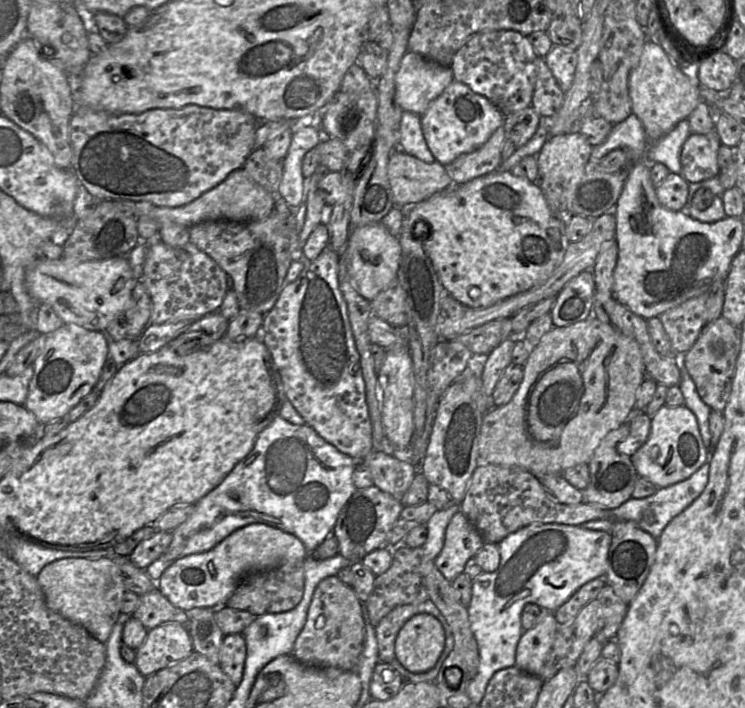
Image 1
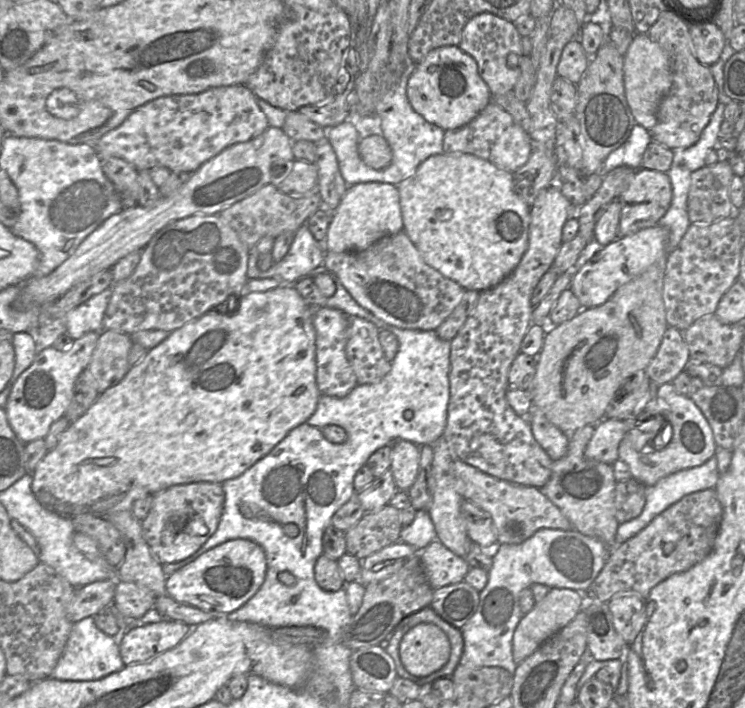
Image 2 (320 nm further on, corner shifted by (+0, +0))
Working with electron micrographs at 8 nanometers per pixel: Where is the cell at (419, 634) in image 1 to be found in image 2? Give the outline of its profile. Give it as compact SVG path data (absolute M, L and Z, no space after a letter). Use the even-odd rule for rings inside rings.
M421 623L402 638L399 654L404 668L416 677L426 677L440 670L450 658L447 635L432 623Z

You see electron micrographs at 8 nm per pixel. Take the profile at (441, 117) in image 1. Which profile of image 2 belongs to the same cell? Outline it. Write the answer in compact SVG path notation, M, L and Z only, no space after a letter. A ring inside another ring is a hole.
M458 46L436 48L415 65L406 95L417 115L444 131L465 126L491 102L490 90L478 73L476 61Z

